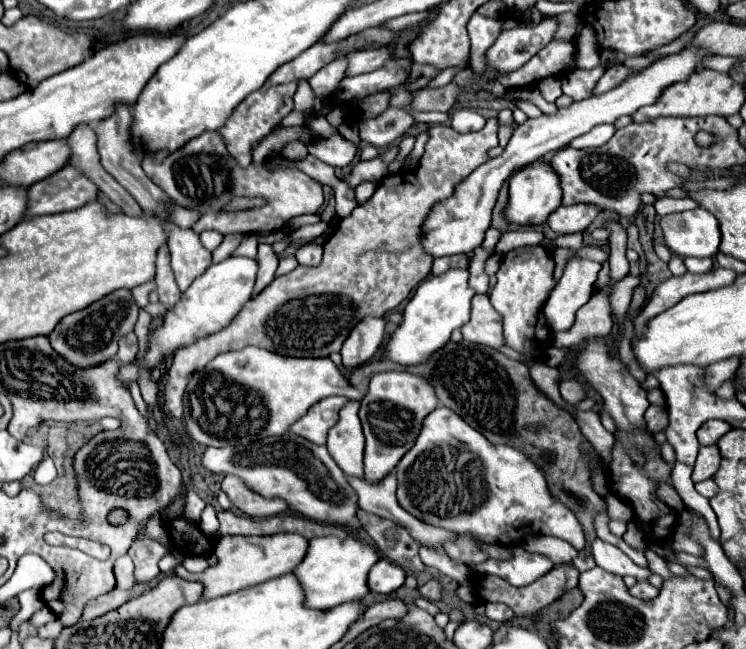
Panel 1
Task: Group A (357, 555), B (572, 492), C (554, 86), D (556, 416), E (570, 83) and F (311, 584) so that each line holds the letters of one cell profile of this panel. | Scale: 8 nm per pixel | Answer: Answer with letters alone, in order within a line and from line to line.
A F
B D
C
E

